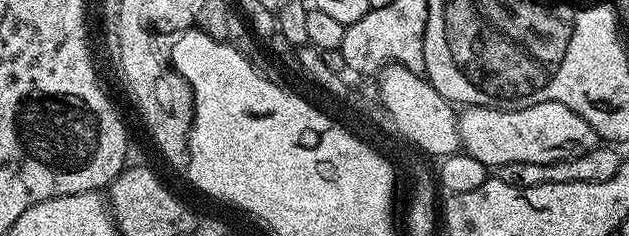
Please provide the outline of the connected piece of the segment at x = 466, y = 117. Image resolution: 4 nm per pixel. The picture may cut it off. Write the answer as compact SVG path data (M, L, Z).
M543 101L527 109L500 111L494 107L465 107L457 116L457 128L464 154L496 169L508 163L547 165L567 161L599 146L595 129L567 105L559 101Z

